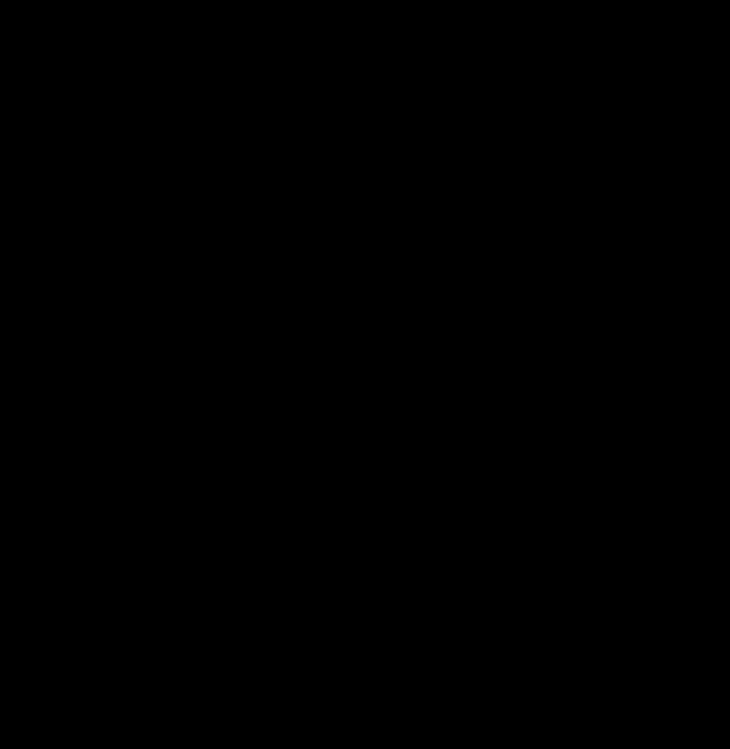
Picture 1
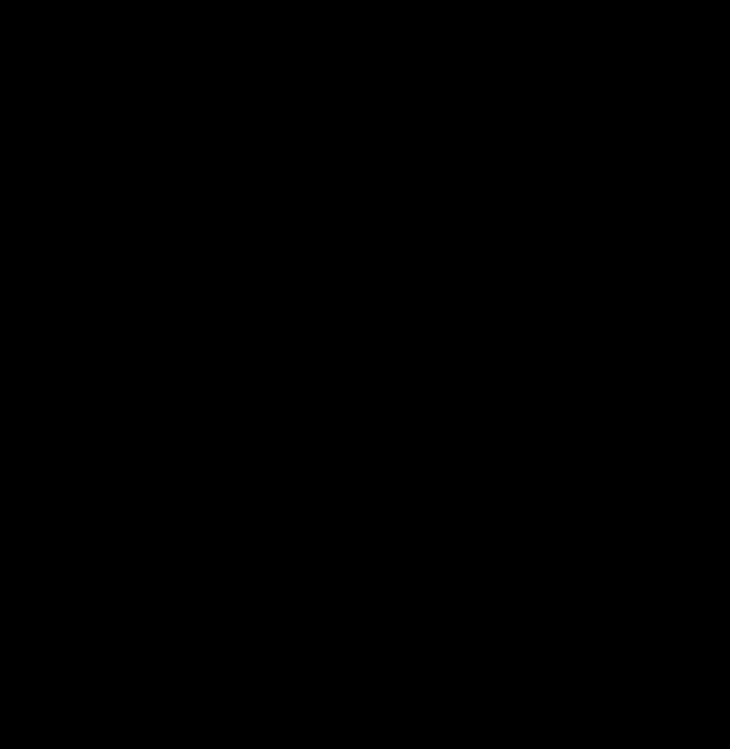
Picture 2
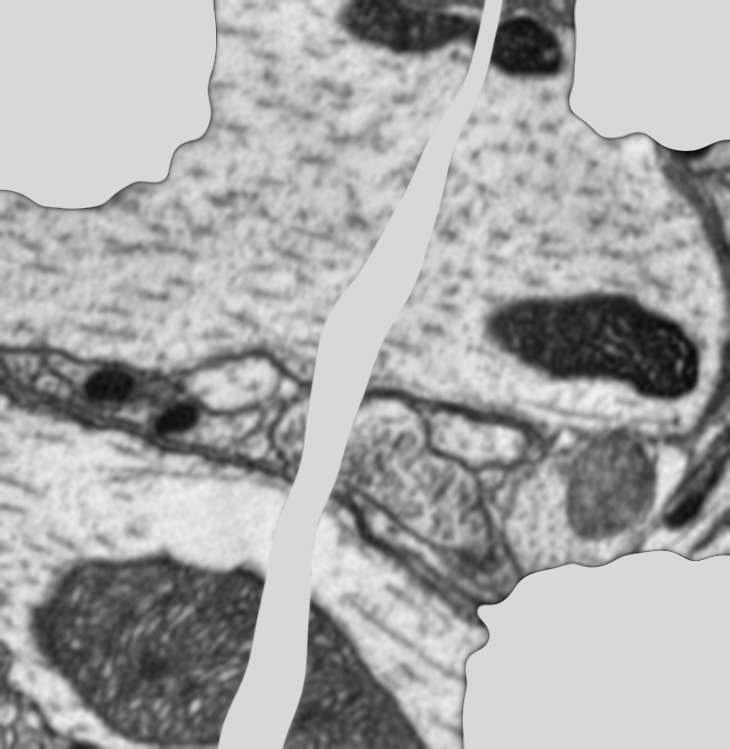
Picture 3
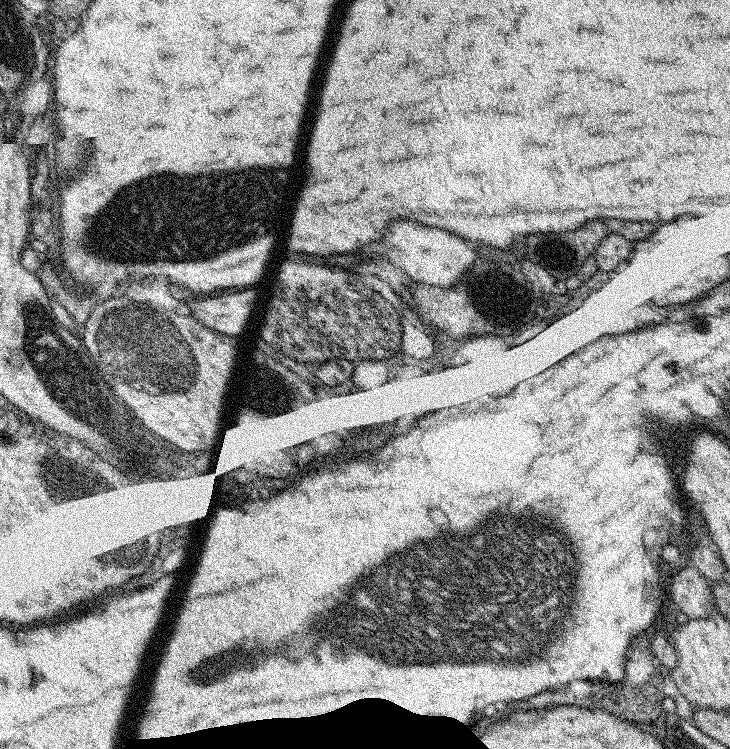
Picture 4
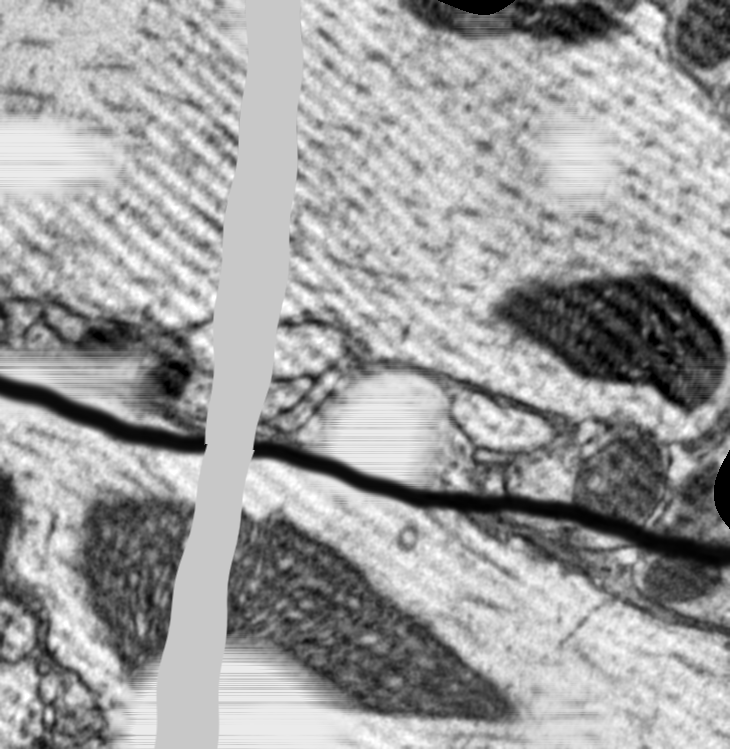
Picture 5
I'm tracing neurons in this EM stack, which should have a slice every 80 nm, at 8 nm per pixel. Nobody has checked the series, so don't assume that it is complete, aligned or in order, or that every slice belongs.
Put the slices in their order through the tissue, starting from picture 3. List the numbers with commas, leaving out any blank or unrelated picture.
3, 5, 4

